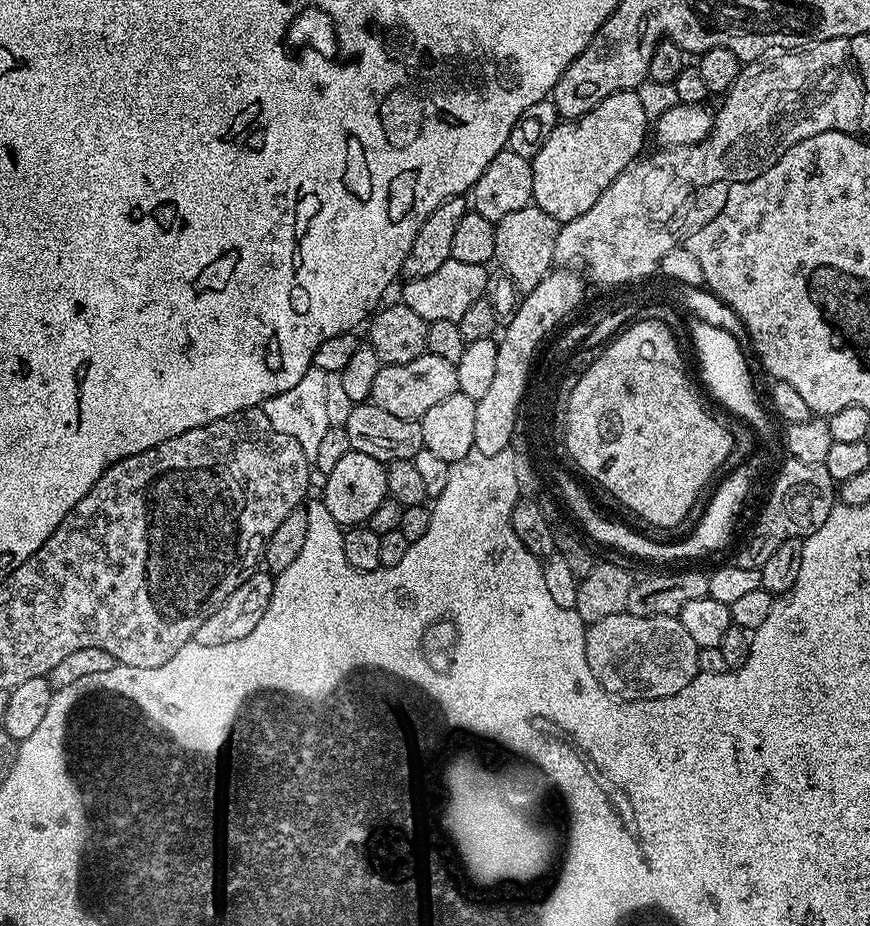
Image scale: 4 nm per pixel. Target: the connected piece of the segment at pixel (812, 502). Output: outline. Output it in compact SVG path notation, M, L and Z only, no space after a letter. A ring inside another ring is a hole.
M791 458L785 461L772 484L772 493L769 494L748 541L741 546L740 553L734 556L734 562L738 566L759 569L766 562L766 558L770 558L770 554L774 554L774 550L782 546L782 542L803 538L818 530L818 526L826 522L826 514L830 514L832 505L837 503L837 485L823 464L798 462Z

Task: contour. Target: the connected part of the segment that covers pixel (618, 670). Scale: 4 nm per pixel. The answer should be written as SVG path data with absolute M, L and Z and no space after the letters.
M622 611L610 614L610 618L602 618L598 622L587 625L586 662L590 662L590 670L594 670L594 678L608 693L623 702L626 700L657 700L670 694L678 694L682 686L690 686L694 678L700 675L698 664L700 647L686 634L686 626L675 616L635 616Z

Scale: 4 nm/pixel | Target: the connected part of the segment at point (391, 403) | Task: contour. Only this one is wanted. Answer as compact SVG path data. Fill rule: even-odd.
M425 354L414 358L414 362L381 366L374 377L374 390L370 400L397 418L419 420L426 414L426 410L431 410L437 402L450 398L450 394L459 390L456 366L446 362L446 358Z

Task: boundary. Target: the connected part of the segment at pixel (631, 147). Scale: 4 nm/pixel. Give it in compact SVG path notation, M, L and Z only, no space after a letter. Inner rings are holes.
M639 91L615 92L610 94L594 110L582 114L577 120L564 120L557 123L556 128L546 138L546 146L538 150L538 154L531 160L534 174L534 194L532 199L535 207L546 210L550 218L559 220L561 224L569 224L574 218L582 218L598 198L618 178L618 174L628 171L631 164L636 163L638 157L645 151L644 139L650 136L650 121L644 109L644 97Z

